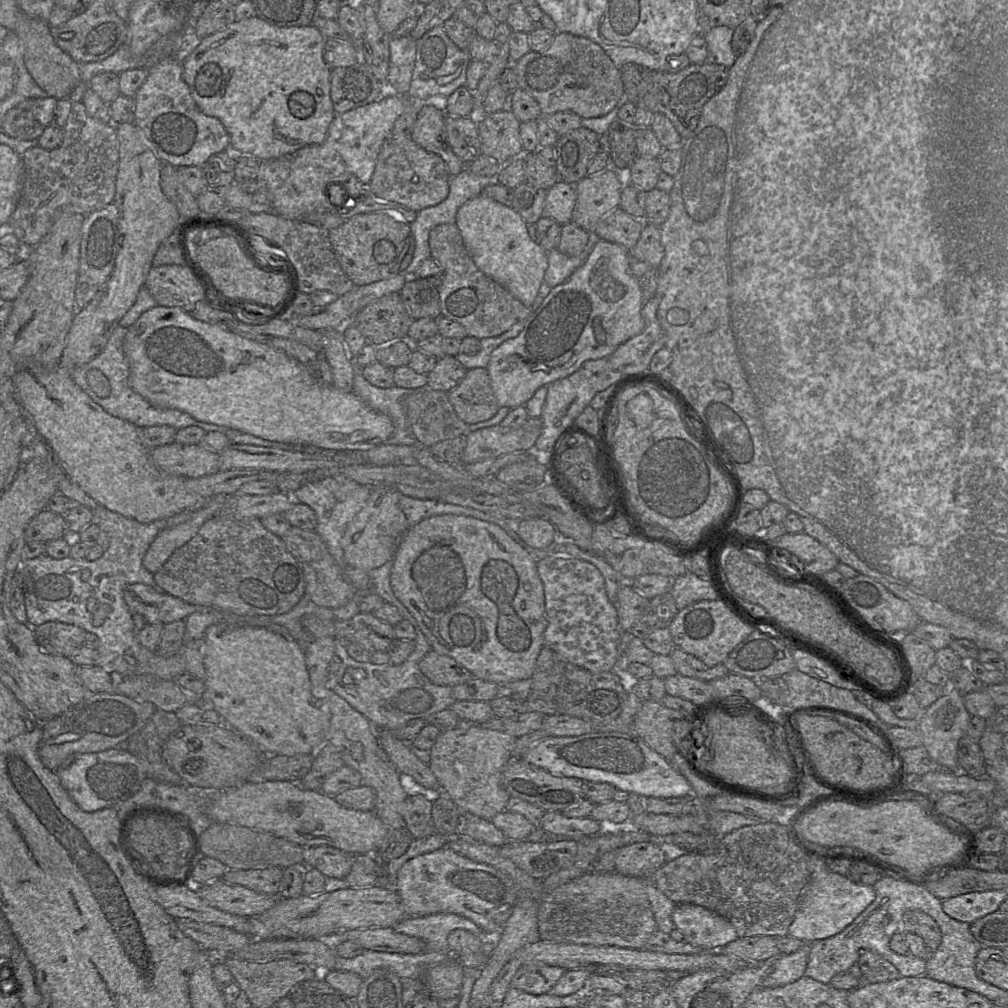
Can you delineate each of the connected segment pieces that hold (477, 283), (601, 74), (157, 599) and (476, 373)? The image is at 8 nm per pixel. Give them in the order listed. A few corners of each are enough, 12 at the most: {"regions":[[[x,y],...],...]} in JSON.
{"regions":[[[455,222],[429,233],[441,315],[497,337],[530,308],[478,269]],[[556,33],[510,65],[543,117],[611,112],[620,69],[588,38]],[[128,584],[124,600],[147,624],[184,620],[210,608],[145,584]],[[485,368],[468,370],[448,398],[467,425],[500,408]]]}

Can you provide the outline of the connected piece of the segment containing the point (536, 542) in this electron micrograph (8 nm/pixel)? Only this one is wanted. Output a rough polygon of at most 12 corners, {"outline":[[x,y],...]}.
{"outline":[[546,518],[519,521],[522,544],[546,550],[557,539],[556,527]]}

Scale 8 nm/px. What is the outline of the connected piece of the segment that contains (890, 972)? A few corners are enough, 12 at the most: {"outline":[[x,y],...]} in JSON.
{"outline":[[859,951],[847,972],[865,983],[902,977],[877,953]]}

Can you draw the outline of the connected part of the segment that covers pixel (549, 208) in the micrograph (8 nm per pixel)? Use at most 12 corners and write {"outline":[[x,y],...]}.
{"outline":[[558,181],[547,190],[543,216],[572,222],[575,184]]}

